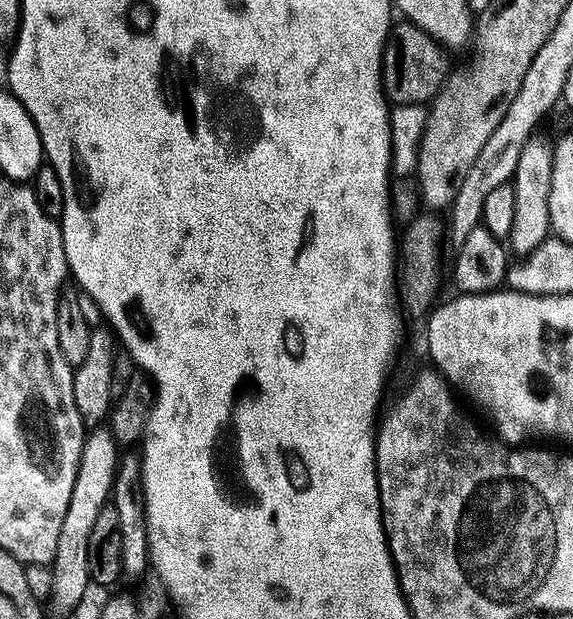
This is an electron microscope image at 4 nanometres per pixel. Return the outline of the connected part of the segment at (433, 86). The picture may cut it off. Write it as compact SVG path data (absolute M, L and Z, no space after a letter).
M407 22L397 23L389 32L383 54L384 93L391 105L427 105L437 97L450 75L447 51L420 28Z

